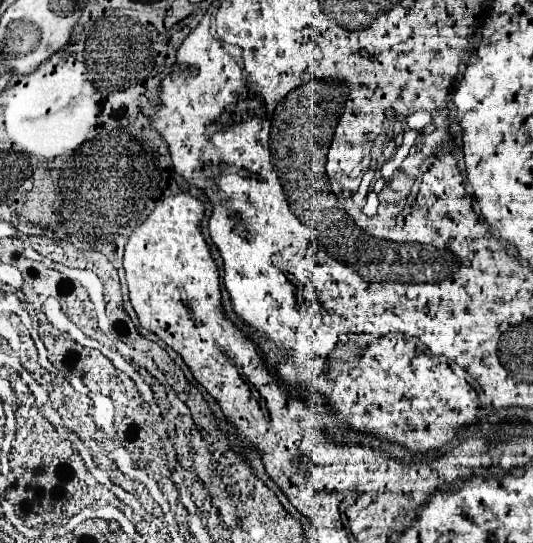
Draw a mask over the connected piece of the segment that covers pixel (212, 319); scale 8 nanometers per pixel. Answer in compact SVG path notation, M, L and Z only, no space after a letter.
M176 194L160 202L130 234L124 250L124 270L128 296L140 326L154 332L182 356L194 378L208 390L210 396L216 398L224 416L228 416L230 422L240 430L244 444L262 450L262 446L270 446L270 442L278 442L278 438L290 438L290 434L294 434L294 422L298 422L296 430L316 430L316 420L312 418L310 406L300 398L286 398L288 394L276 384L274 376L262 364L256 346L222 314L218 268L210 256L208 244L200 234L202 214L204 206L196 198L190 194Z

